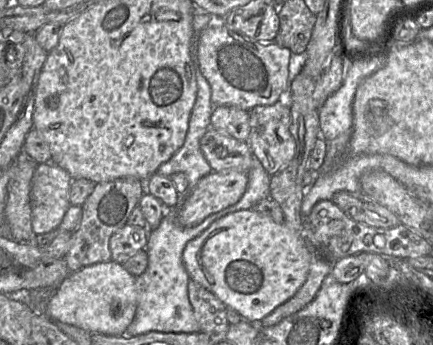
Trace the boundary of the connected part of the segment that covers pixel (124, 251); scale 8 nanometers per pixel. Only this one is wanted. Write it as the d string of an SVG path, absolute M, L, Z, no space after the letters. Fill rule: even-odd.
M126 224L110 238L111 260L123 264L132 254L145 249L149 228Z

